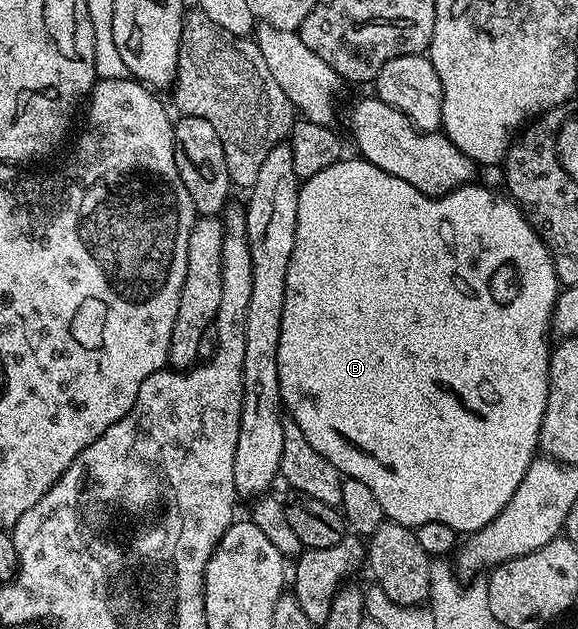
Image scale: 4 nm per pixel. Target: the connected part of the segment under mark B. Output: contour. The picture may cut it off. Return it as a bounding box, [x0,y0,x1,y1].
[277,156,561,536]

